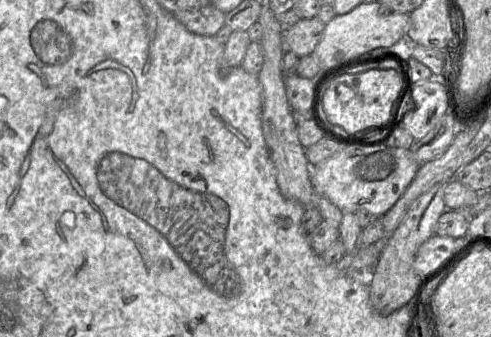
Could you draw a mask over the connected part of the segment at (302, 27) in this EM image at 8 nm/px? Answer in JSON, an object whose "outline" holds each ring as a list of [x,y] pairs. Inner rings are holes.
{"outline":[[[317,17],[301,18],[284,32],[284,52],[290,50],[299,58],[311,54],[322,38],[325,26]]]}

